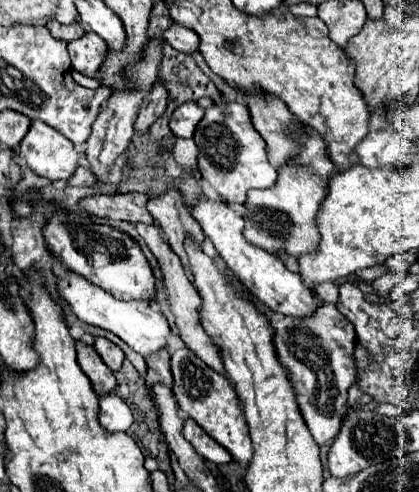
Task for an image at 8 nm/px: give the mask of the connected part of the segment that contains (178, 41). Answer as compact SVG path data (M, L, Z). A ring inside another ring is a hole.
M173 24L165 32L165 42L169 46L173 46L175 50L185 52L185 54L193 54L193 52L199 50L199 34L195 30L179 26L179 24Z

